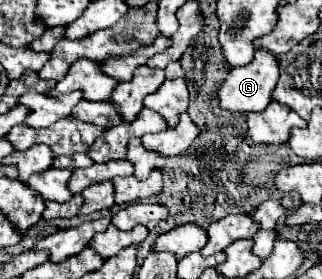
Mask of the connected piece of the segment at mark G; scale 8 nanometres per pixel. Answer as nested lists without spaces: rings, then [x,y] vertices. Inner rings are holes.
[[[258,49],[252,63],[230,69],[226,81],[218,89],[220,107],[236,113],[264,111],[276,83],[278,59],[266,49]]]

